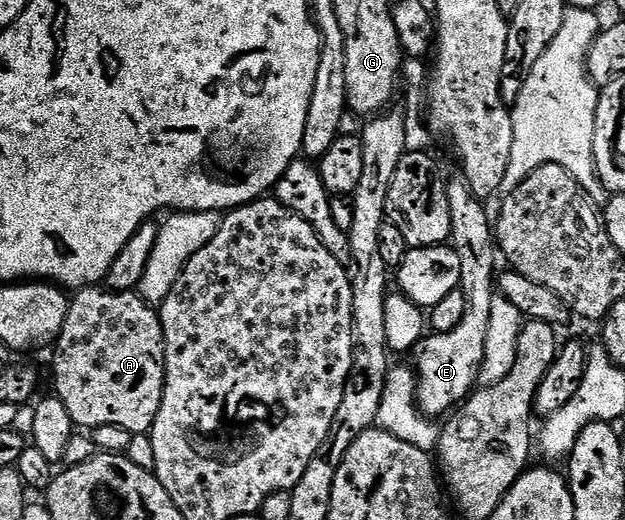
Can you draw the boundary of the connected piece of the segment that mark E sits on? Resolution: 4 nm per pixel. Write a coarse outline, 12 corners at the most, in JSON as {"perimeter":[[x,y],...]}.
{"perimeter":[[450,176],[469,305],[416,350],[415,399],[444,418],[478,384],[499,250],[486,202]]}

